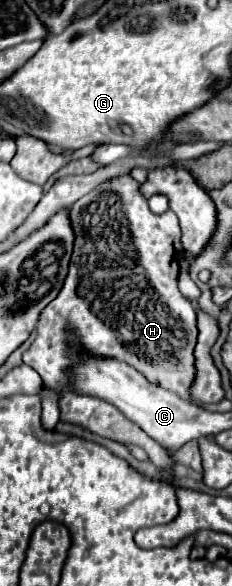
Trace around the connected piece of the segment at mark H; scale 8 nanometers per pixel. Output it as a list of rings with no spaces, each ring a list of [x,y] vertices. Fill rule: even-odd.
[[[125,174],[125,176],[121,176],[121,178],[113,178],[113,180],[109,180],[109,182],[105,182],[105,184],[101,184],[101,186],[97,186],[91,194],[87,194],[87,196],[83,196],[81,200],[77,200],[73,206],[71,206],[71,220],[73,220],[73,230],[75,230],[75,250],[73,250],[73,258],[71,258],[71,264],[69,264],[69,274],[67,274],[67,278],[65,278],[65,284],[63,284],[63,288],[61,288],[61,292],[59,292],[59,296],[53,300],[53,302],[49,302],[47,304],[47,308],[41,312],[41,316],[39,316],[39,322],[37,322],[37,338],[35,338],[35,342],[29,346],[29,350],[23,354],[23,362],[27,362],[27,366],[31,366],[33,370],[37,370],[39,372],[39,376],[43,378],[43,386],[45,388],[49,388],[49,390],[55,390],[57,394],[59,394],[59,410],[61,410],[61,420],[63,422],[69,422],[69,424],[77,424],[77,426],[81,426],[81,428],[85,428],[85,430],[91,430],[93,434],[99,434],[99,436],[103,436],[103,438],[111,438],[111,440],[117,440],[117,442],[129,442],[129,444],[137,444],[137,446],[141,446],[145,452],[147,452],[147,456],[149,456],[149,460],[160,470],[169,470],[174,462],[171,457],[167,454],[164,448],[154,440],[151,440],[145,432],[141,432],[141,428],[137,426],[137,424],[133,424],[129,418],[125,418],[123,416],[123,412],[121,410],[117,410],[113,404],[109,404],[109,402],[105,402],[105,400],[99,400],[99,398],[93,398],[93,396],[89,396],[89,394],[77,394],[73,388],[71,388],[71,382],[69,382],[69,370],[73,368],[73,358],[71,358],[71,346],[75,348],[75,350],[79,350],[79,352],[83,352],[83,354],[91,354],[91,356],[101,356],[101,358],[115,358],[115,360],[121,360],[121,362],[125,362],[125,364],[129,364],[129,366],[133,366],[135,370],[139,370],[149,382],[153,382],[153,384],[159,384],[161,388],[165,388],[165,390],[169,390],[169,392],[173,392],[173,394],[177,394],[177,396],[181,396],[183,400],[187,400],[187,402],[191,402],[191,404],[197,404],[197,402],[193,402],[193,398],[189,396],[189,388],[191,388],[191,384],[193,384],[193,376],[195,376],[195,356],[193,356],[193,348],[195,348],[195,344],[197,344],[197,322],[195,322],[195,308],[193,308],[193,304],[179,292],[179,288],[177,288],[177,272],[173,272],[171,270],[171,260],[173,260],[173,256],[175,256],[175,244],[177,246],[181,246],[179,244],[179,234],[181,234],[181,228],[179,228],[179,220],[177,220],[177,216],[173,214],[173,212],[165,212],[165,214],[153,214],[151,210],[149,210],[149,206],[147,206],[147,200],[141,196],[141,192],[139,192],[139,184],[129,176],[129,174]],[[127,258],[137,258],[137,264],[131,264],[131,268],[129,268],[129,264],[127,264]],[[69,334],[73,334],[75,336],[75,344],[69,344],[67,342],[67,336]]]

